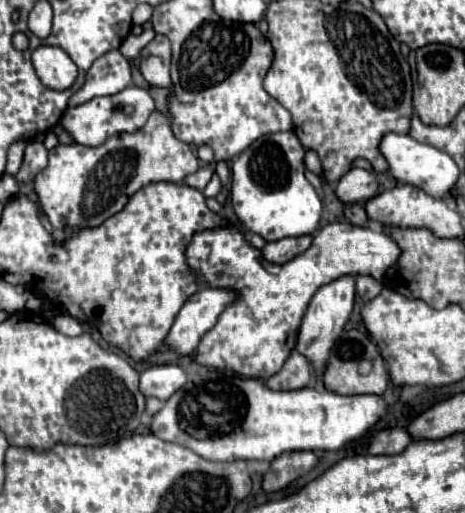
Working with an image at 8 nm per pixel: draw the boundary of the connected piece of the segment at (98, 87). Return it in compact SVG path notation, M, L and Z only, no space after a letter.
M108 51L104 57L98 57L92 67L86 73L86 83L82 89L78 89L68 105L76 107L92 97L98 95L112 95L120 89L128 87L132 81L131 62L120 51Z

